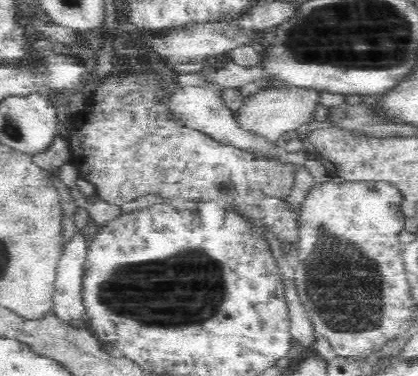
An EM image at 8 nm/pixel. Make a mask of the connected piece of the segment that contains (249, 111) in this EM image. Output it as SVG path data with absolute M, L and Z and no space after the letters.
M282 83L270 85L248 98L247 103L237 113L237 121L246 130L262 135L277 144L281 135L298 130L302 124L310 124L315 121L314 114L316 114L316 108L320 106L320 96L323 91L311 86L310 88L285 86Z

